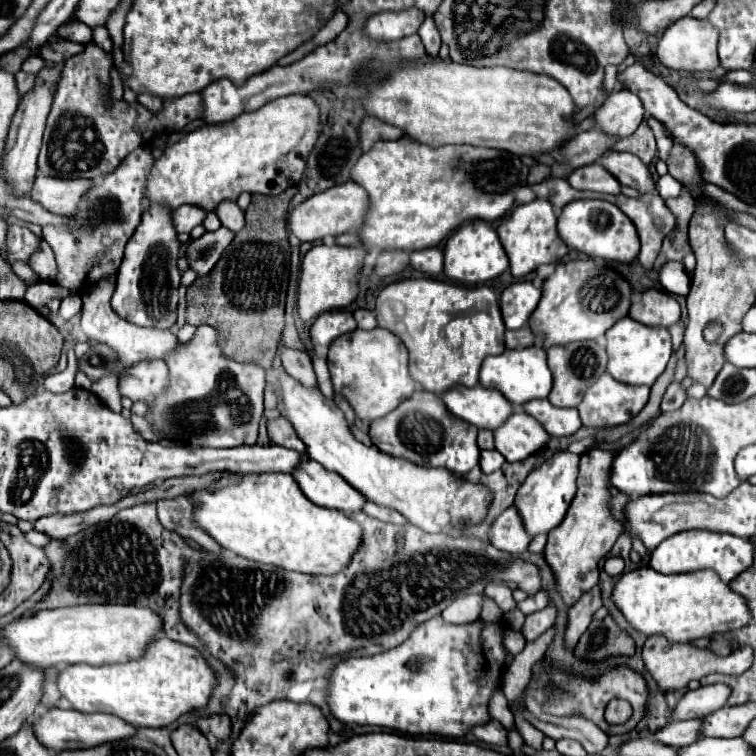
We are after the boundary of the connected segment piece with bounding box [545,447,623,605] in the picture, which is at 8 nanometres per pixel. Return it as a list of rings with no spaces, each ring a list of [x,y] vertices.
[[[593,447],[583,453],[579,465],[579,479],[577,479],[579,491],[565,519],[549,533],[545,559],[557,577],[559,591],[567,605],[573,605],[585,591],[597,585],[599,581],[597,563],[611,551],[617,537],[623,533],[623,525],[611,515],[611,493],[609,493],[607,473],[611,473],[613,459],[615,451],[609,447]]]

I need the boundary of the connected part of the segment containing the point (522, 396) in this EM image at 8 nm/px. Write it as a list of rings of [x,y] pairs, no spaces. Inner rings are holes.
[[[525,347],[525,349],[505,349],[501,355],[487,357],[481,365],[479,383],[483,387],[499,389],[511,403],[523,405],[531,399],[545,399],[551,391],[551,371],[547,367],[547,351],[543,347]]]

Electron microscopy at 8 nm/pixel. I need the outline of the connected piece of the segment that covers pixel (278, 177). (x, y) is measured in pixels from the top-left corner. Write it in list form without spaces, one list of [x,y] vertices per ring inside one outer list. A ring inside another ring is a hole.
[[[309,95],[279,97],[229,123],[203,125],[187,133],[179,143],[167,147],[165,153],[155,159],[145,197],[155,203],[165,203],[171,209],[189,203],[213,211],[217,203],[237,199],[243,191],[279,195],[283,189],[301,181],[307,153],[315,147],[321,131],[319,107]]]

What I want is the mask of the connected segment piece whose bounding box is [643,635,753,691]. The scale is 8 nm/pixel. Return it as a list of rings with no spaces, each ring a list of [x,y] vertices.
[[[655,635],[655,637],[649,637],[645,641],[643,661],[645,661],[647,669],[651,671],[653,679],[665,691],[671,691],[671,689],[683,689],[683,687],[687,687],[687,683],[691,679],[701,679],[709,673],[729,673],[729,675],[745,673],[751,667],[753,649],[747,645],[747,647],[741,647],[741,649],[737,649],[735,653],[731,653],[727,657],[721,657],[721,655],[715,655],[711,649],[699,649],[691,643],[671,643],[671,641],[667,641],[667,637]]]

